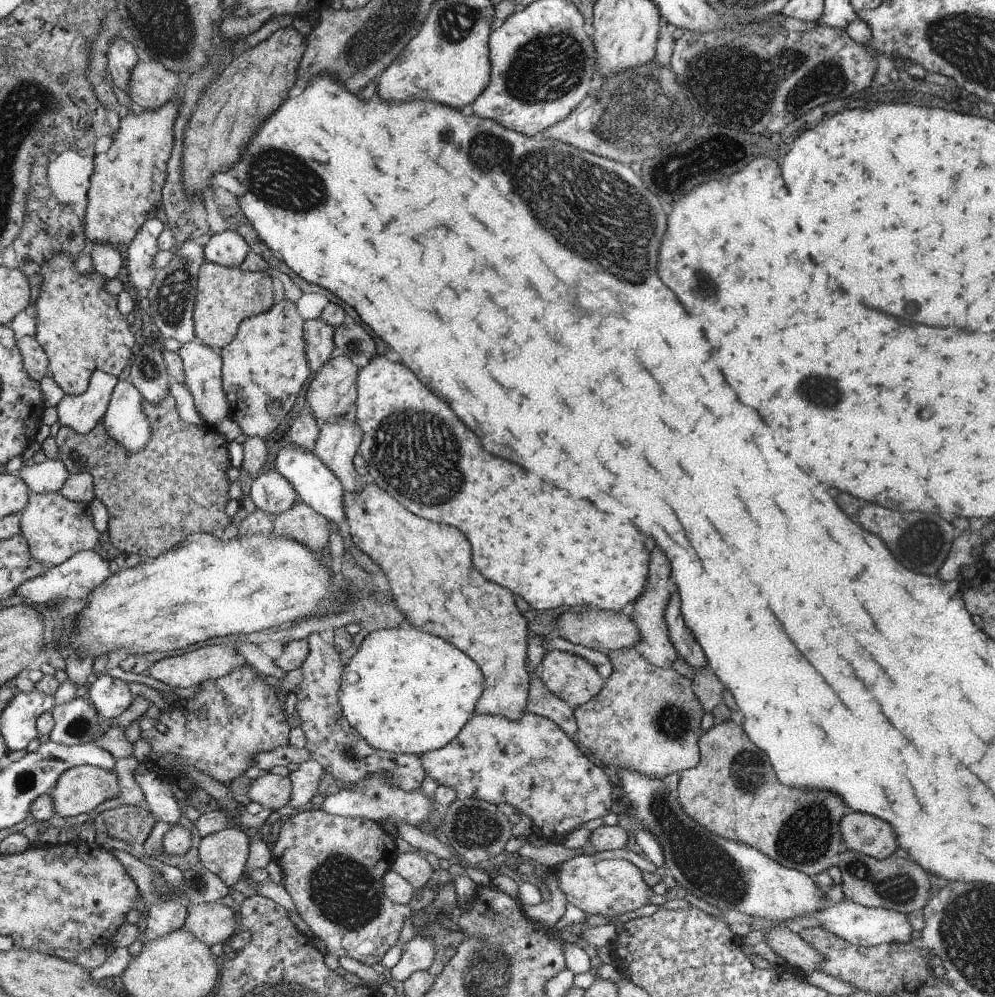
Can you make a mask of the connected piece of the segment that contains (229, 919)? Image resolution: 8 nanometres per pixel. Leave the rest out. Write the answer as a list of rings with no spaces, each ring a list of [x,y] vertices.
[[[219,902],[187,906],[187,918],[183,930],[195,934],[207,946],[223,944],[233,936],[235,930],[235,910]]]

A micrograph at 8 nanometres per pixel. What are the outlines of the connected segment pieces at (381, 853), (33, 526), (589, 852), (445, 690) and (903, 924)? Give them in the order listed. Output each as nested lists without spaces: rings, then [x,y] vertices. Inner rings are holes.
[[[309,806],[295,812],[295,816],[281,826],[271,850],[271,860],[281,868],[281,884],[291,896],[297,914],[335,958],[347,956],[369,966],[379,962],[391,946],[399,944],[401,928],[411,916],[413,906],[399,906],[383,892],[383,874],[395,862],[395,838],[383,832],[377,822],[365,818],[339,818]]]
[[[29,492],[29,502],[19,512],[19,524],[21,524],[19,534],[27,540],[29,554],[45,566],[59,566],[77,552],[91,552],[99,542],[99,534],[91,526],[89,508],[79,502],[63,500],[63,496],[59,496],[57,492],[53,494]]]
[[[525,840],[519,846],[517,852],[519,852],[519,856],[525,856],[525,858],[529,858],[529,860],[533,860],[533,862],[545,866],[545,868],[555,868],[555,866],[559,866],[563,862],[569,862],[569,860],[577,858],[577,856],[593,858],[599,850],[591,842],[585,842],[581,848],[567,848],[563,844],[549,844],[547,842],[547,844],[537,848],[537,846],[533,846],[533,844],[529,844]]]
[[[413,626],[377,630],[365,636],[359,650],[349,654],[339,688],[339,706],[349,726],[375,750],[389,754],[423,756],[441,750],[473,718],[475,704],[483,694],[483,674],[479,666],[449,642],[425,634]]]
[[[837,902],[831,904],[829,908],[813,912],[815,920],[819,922],[819,928],[835,934],[843,942],[849,942],[853,946],[861,948],[871,948],[871,946],[881,946],[881,944],[905,944],[909,942],[909,934],[913,932],[905,920],[905,914],[895,912],[895,910],[881,910],[881,908],[865,908],[855,902]]]

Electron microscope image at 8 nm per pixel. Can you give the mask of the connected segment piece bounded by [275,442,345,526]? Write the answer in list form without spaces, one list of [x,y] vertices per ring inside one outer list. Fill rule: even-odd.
[[[291,442],[283,448],[279,448],[279,452],[275,454],[275,470],[293,486],[293,490],[297,492],[297,498],[307,504],[309,508],[313,508],[315,512],[319,512],[323,518],[333,520],[337,524],[345,524],[345,506],[343,506],[343,486],[339,482],[339,478],[309,450],[297,448]]]

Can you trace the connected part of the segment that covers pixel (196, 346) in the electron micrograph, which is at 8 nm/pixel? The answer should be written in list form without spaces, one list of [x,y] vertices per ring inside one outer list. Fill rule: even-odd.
[[[193,340],[189,344],[183,344],[175,354],[179,354],[179,358],[183,362],[183,370],[185,370],[185,384],[183,386],[193,396],[193,404],[195,404],[197,414],[201,416],[205,426],[215,428],[223,416],[229,416],[227,398],[221,390],[221,356],[219,356],[219,350],[213,350],[209,346],[203,346],[203,342]]]

